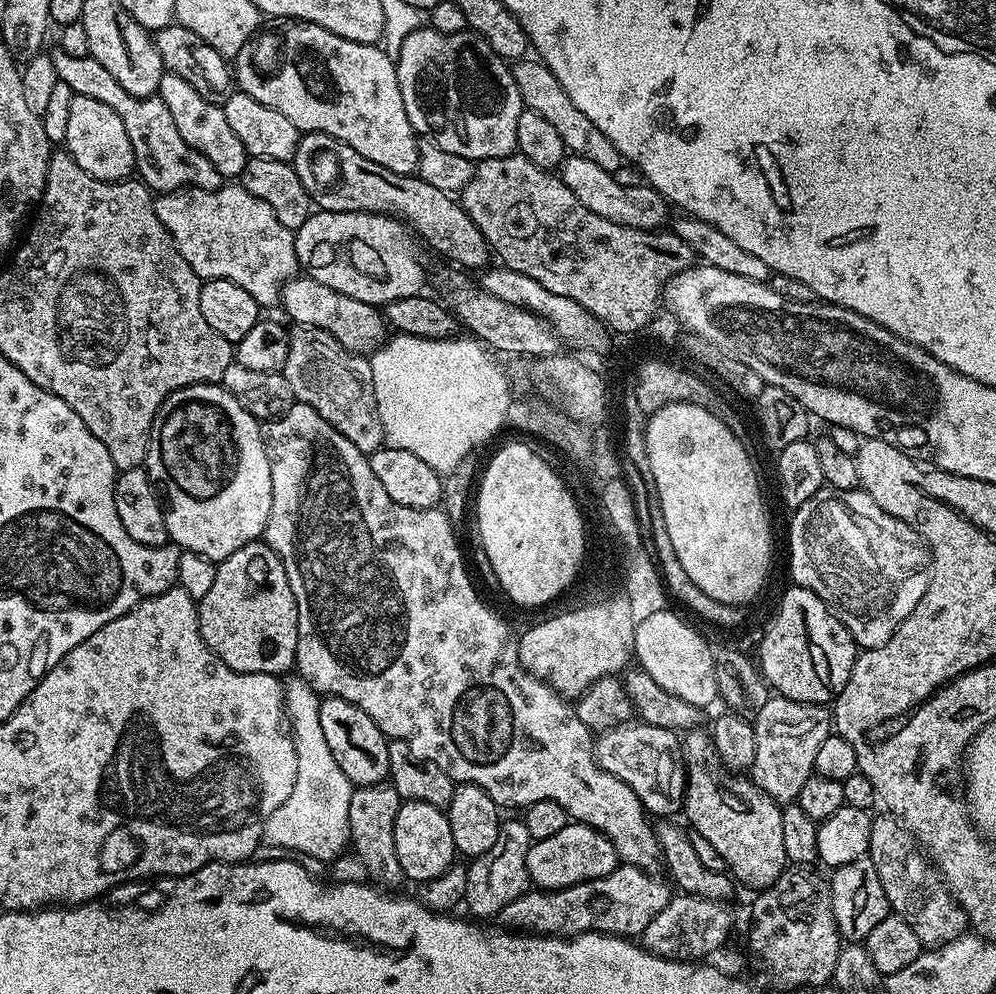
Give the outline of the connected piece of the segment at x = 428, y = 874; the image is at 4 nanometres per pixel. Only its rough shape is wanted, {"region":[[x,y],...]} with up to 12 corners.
{"region":[[403,801],[394,850],[409,881],[458,856],[447,811]]}

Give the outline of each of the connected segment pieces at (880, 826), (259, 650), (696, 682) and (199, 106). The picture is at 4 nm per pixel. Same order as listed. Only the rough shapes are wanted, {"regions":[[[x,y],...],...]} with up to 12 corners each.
{"regions":[[[877,815],[867,859],[889,909],[939,946],[968,915],[897,817]],[[267,542],[217,563],[200,636],[230,670],[287,673],[298,606]],[[672,616],[636,624],[634,660],[670,694],[717,703],[713,649]],[[165,72],[166,102],[186,146],[220,177],[239,178],[250,157],[221,105]]]}

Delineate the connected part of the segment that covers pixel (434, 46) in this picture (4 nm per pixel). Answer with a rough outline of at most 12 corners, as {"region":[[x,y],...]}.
{"region":[[422,26],[395,57],[417,137],[473,162],[517,151],[509,61]]}

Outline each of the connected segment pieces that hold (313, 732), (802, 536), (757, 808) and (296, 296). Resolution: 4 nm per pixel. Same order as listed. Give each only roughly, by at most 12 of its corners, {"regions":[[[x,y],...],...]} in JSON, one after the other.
{"regions":[[[282,683],[298,754],[263,843],[332,862],[349,847],[354,785],[318,722],[321,697]],[[860,488],[788,524],[791,583],[861,649],[922,602],[932,554]],[[683,733],[682,816],[737,885],[789,863],[781,805]],[[307,274],[280,291],[293,325],[326,330],[348,352],[386,339],[377,305]]]}

